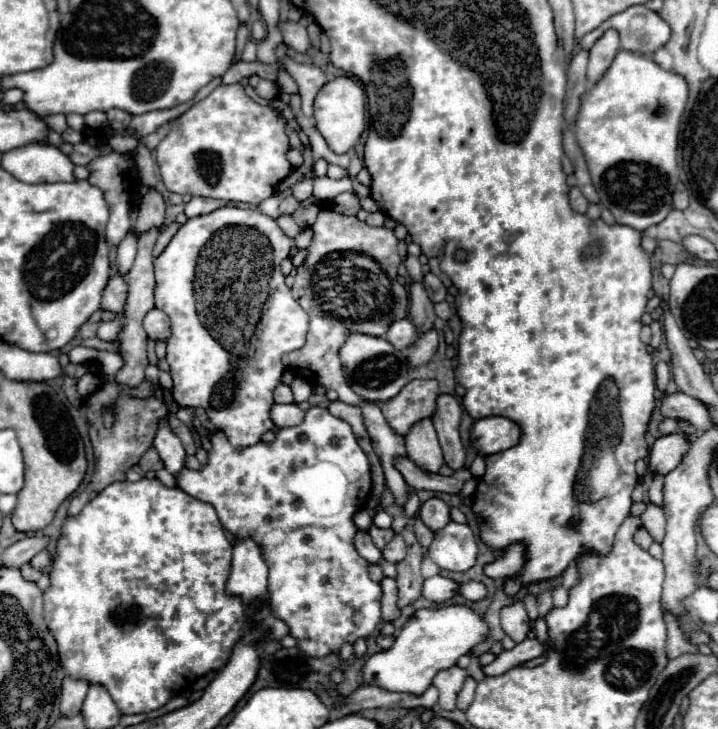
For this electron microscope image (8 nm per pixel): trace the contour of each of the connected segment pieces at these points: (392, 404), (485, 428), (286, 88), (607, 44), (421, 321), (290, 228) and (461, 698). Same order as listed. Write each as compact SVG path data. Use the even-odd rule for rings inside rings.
M410 380L398 396L388 402L378 402L380 410L398 436L406 436L414 424L432 418L436 410L438 380Z
M488 416L474 424L472 440L480 454L496 454L520 442L520 426L506 416Z
M280 71L278 73L277 85L281 93L295 94L298 93L298 86L294 79L286 71Z
M612 30L604 32L596 40L596 44L590 48L590 58L588 58L588 80L592 84L600 80L600 76L610 68L618 50L620 50L620 38Z
M410 280L410 320L414 322L418 332L430 330L436 320L434 304L426 294L424 284L412 282L412 280Z
M280 216L280 218L276 218L276 224L280 226L280 230L282 230L288 238L296 238L296 234L300 232L300 226L292 220L292 216Z
M466 678L464 688L462 688L460 694L458 694L458 704L456 704L458 710L466 710L466 708L472 704L472 700L474 700L474 690L476 690L476 680Z

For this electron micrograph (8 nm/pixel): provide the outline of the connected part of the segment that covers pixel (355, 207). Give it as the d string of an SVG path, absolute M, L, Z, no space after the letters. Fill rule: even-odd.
M340 194L332 202L334 202L332 208L340 214L356 214L360 210L360 204L358 204L356 196L352 196L352 194Z

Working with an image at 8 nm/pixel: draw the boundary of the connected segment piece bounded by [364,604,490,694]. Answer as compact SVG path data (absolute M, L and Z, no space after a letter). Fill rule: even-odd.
M466 604L422 608L408 618L390 650L368 658L364 664L364 684L376 684L390 692L422 694L440 670L452 668L460 656L468 654L488 636L490 628L484 616Z

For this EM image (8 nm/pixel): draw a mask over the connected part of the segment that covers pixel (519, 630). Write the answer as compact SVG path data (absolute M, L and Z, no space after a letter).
M518 600L510 606L504 606L500 610L500 618L502 618L502 628L504 632L514 640L514 642L522 642L526 638L526 632L530 630L530 618L524 610L524 604Z

